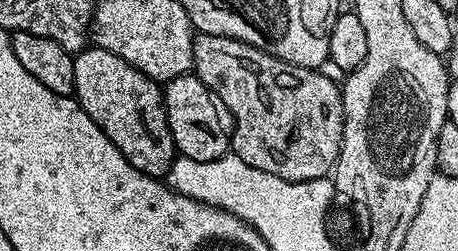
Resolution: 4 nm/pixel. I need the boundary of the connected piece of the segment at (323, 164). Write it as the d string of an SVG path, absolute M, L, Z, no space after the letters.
M198 33L194 37L194 66L192 71L200 81L204 81L204 85L208 85L208 89L212 89L212 93L216 93L216 97L220 97L220 101L224 101L224 105L230 111L230 116L234 118L234 131L230 135L230 145L233 154L238 155L240 161L244 161L244 165L252 165L252 169L264 169L264 173L284 177L284 181L292 181L293 183L324 179L333 172L334 162L338 160L340 145L342 144L342 93L339 84L337 82L334 84L328 76L321 75L323 73L321 70L286 63L283 59L272 57L268 53L264 53L244 41L236 41L232 37Z

